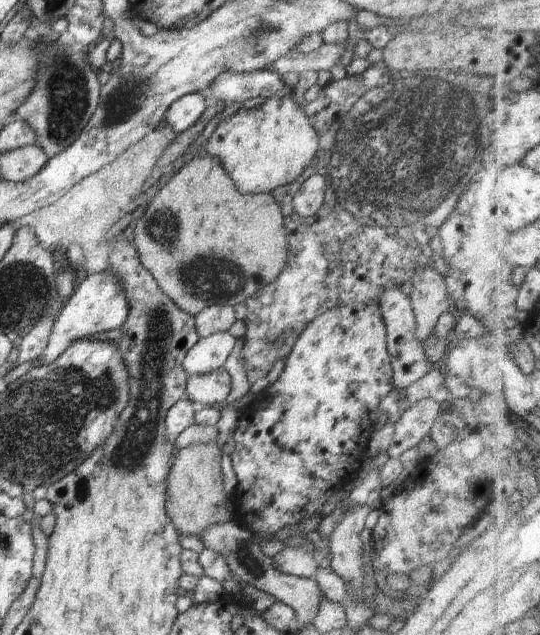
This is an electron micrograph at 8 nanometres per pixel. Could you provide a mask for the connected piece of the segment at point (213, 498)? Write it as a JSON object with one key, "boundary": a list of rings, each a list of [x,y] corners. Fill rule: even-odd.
{"boundary":[[[199,443],[175,451],[173,467],[167,478],[165,507],[179,535],[201,539],[207,527],[232,520],[232,515],[227,511],[227,501],[230,499],[223,489],[220,465],[222,452],[219,443]]]}

